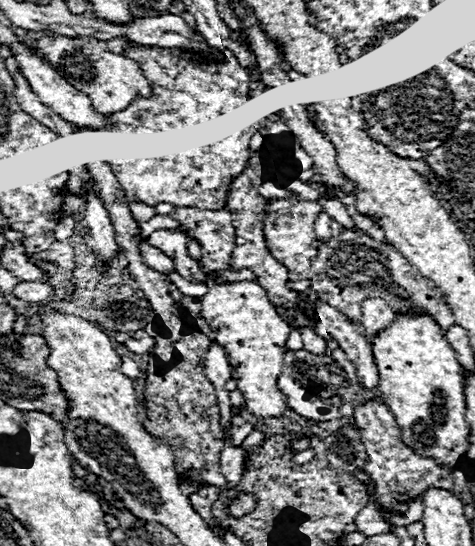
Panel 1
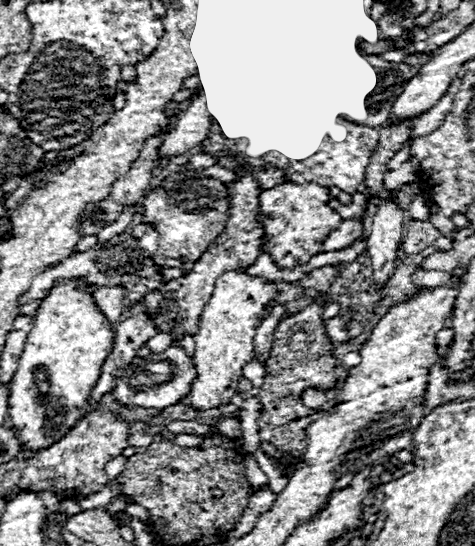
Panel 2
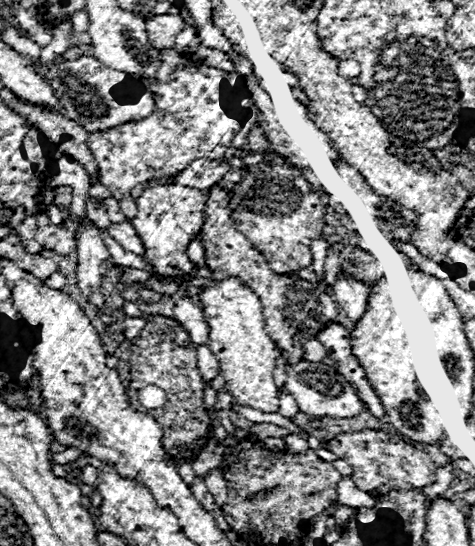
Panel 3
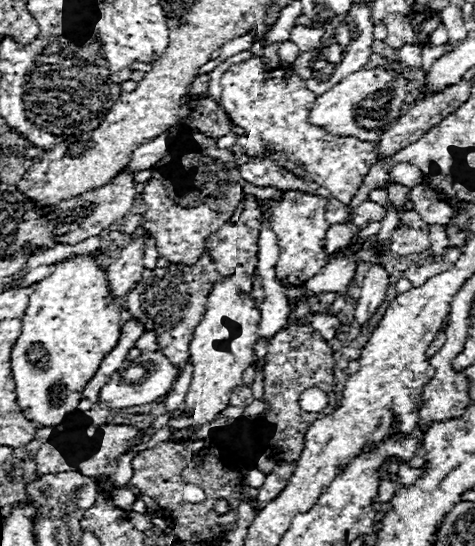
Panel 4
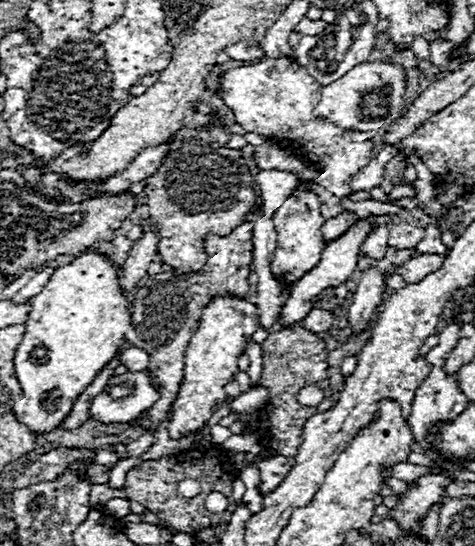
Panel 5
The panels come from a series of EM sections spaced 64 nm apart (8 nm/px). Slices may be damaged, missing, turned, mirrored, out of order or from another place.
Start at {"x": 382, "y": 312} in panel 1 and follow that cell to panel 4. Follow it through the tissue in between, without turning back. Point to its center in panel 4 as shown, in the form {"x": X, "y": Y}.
{"x": 125, "y": 270}

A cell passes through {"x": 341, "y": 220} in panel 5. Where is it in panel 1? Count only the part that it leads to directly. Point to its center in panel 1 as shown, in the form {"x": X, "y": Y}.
{"x": 160, "y": 262}

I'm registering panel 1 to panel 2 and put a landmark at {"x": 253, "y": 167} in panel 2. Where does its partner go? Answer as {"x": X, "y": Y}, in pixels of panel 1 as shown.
{"x": 230, "y": 183}

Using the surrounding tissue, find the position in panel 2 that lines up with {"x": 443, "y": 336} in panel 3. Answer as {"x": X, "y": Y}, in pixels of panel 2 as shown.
{"x": 49, "y": 337}

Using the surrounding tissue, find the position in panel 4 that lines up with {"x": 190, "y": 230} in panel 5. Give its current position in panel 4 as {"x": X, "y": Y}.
{"x": 185, "y": 225}

